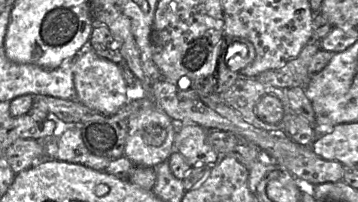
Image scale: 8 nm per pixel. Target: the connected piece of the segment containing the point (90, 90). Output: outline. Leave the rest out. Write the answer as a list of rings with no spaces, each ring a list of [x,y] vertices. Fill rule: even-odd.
[[[90,45],[83,48],[76,57],[74,66],[76,100],[100,114],[116,114],[127,102],[127,85],[121,75],[119,65],[98,56]]]

